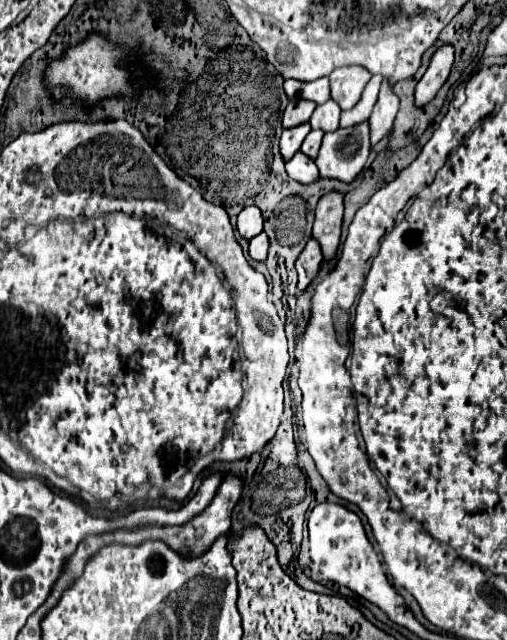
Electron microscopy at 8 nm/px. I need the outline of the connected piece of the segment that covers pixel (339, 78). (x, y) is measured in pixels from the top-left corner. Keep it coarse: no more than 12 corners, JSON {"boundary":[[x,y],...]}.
{"boundary":[[363,67],[329,75],[331,99],[355,107],[371,75]]}

